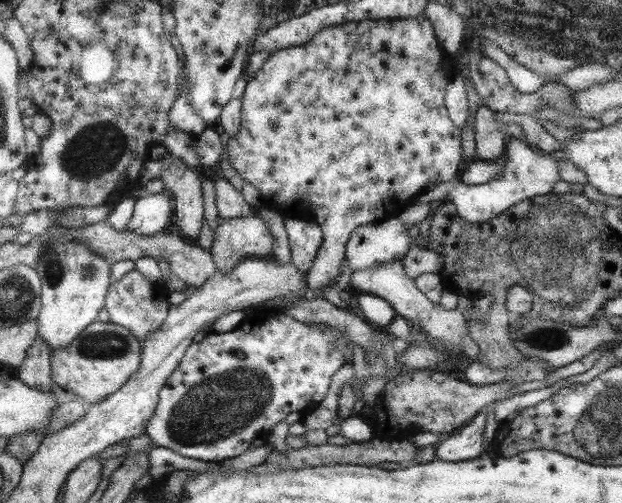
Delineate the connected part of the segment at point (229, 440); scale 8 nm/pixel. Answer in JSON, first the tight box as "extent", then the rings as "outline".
{"extent":[145,309,352,462],"outline":[[[259,309],[256,313],[247,315],[237,329],[224,333],[209,332],[203,341],[196,342],[189,348],[181,360],[179,368],[168,378],[167,384],[160,390],[160,402],[156,412],[149,419],[145,433],[154,446],[170,448],[187,458],[205,462],[221,462],[229,458],[239,457],[247,452],[255,438],[268,433],[275,425],[279,425],[290,412],[309,413],[320,402],[323,402],[324,397],[328,396],[328,390],[331,388],[335,374],[347,362],[352,362],[352,355],[348,338],[344,338],[344,334],[339,330],[334,330],[332,327],[328,327],[328,330],[318,330],[318,328],[312,328],[312,326],[307,326],[300,320],[293,318],[292,315],[283,314],[281,310]]]}

